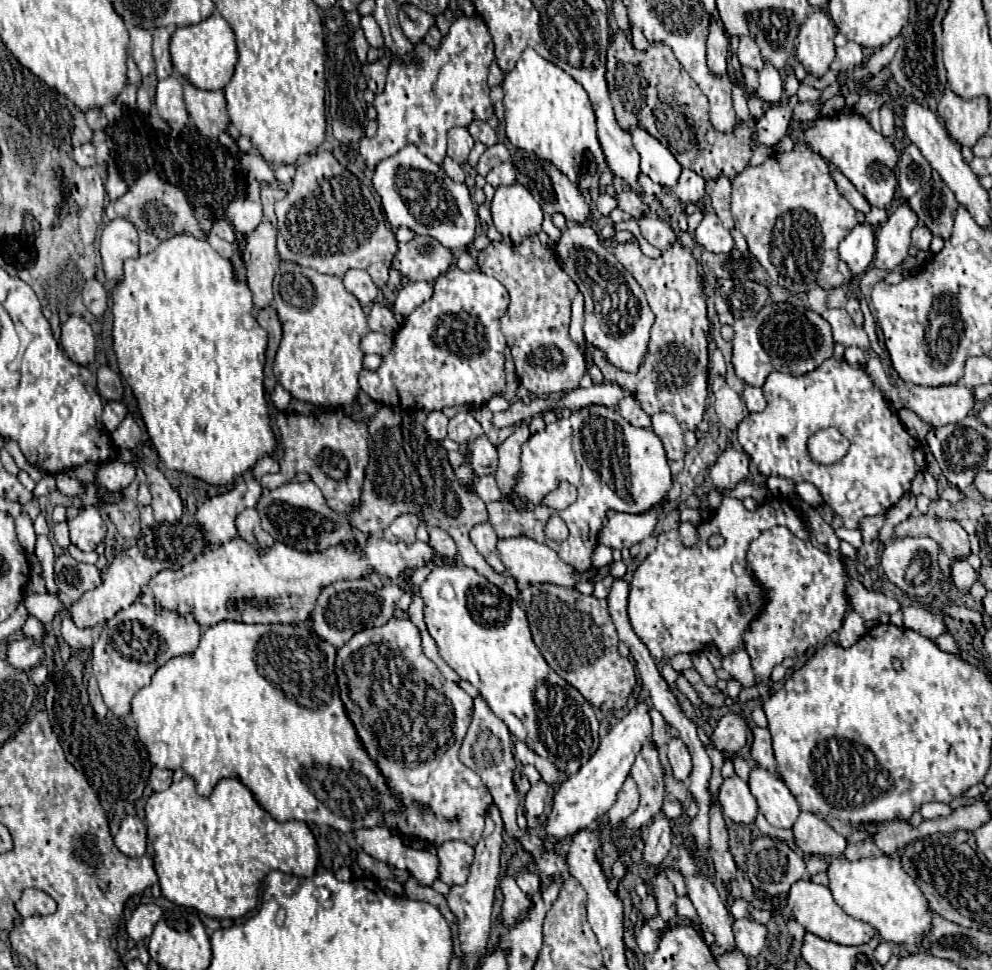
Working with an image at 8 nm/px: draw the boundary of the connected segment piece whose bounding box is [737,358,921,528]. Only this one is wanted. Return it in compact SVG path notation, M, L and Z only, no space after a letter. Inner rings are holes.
M829 358L813 372L801 376L793 376L789 372L771 372L763 384L763 392L767 398L767 408L759 414L747 414L737 430L739 444L749 454L751 462L755 460L755 466L763 476L783 476L793 482L815 484L823 496L823 502L833 510L835 516L843 520L845 528L859 528L861 518L887 512L901 500L903 494L911 490L911 482L921 470L917 460L919 442L903 428L901 420L891 410L889 402L885 402L883 394L875 388L863 366L853 368L845 360ZM823 428L837 428L849 440L849 452L845 458L831 466L815 464L807 450L809 436Z

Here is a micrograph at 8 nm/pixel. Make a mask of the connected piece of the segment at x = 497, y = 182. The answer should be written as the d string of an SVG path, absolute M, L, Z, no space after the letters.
M503 162L501 166L493 168L489 174L487 174L487 182L497 188L497 186L509 186L509 184L515 184L515 166L511 162Z

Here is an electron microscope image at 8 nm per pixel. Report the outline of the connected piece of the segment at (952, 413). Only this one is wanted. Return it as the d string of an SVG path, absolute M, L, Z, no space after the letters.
M963 382L945 384L941 388L911 386L907 408L913 410L921 420L935 426L957 424L975 408L973 390Z

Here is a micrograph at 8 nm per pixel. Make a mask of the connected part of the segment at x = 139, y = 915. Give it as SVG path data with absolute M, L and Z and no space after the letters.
M143 904L139 906L131 920L127 922L127 932L133 940L143 940L143 938L149 938L155 924L161 920L163 916L163 910L157 906L157 904Z

